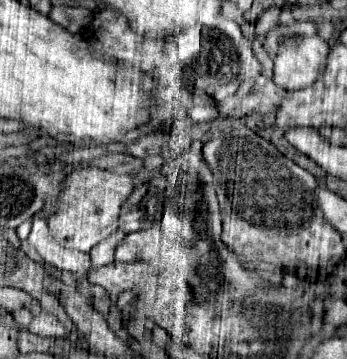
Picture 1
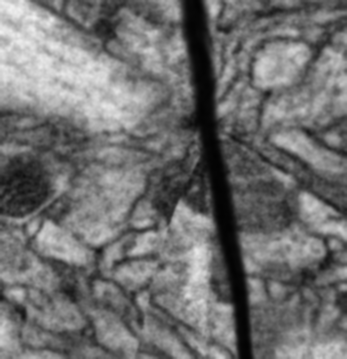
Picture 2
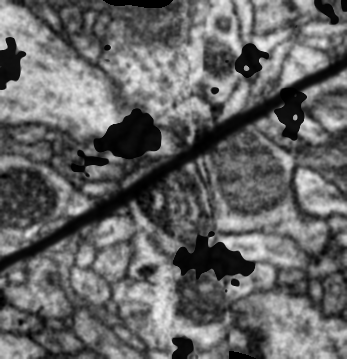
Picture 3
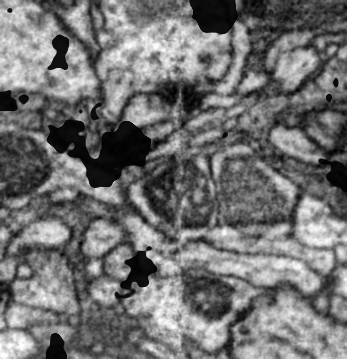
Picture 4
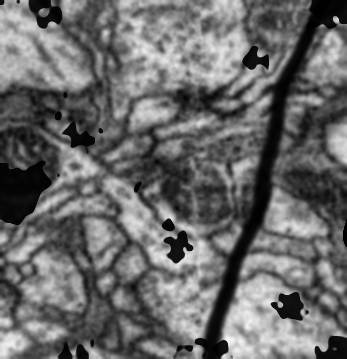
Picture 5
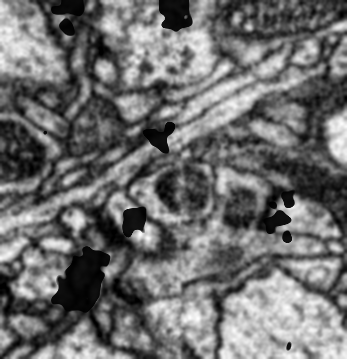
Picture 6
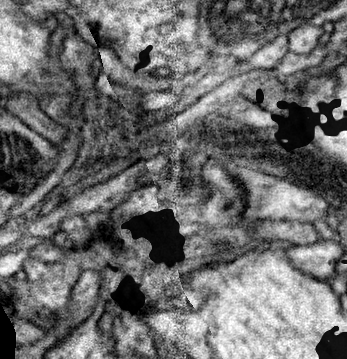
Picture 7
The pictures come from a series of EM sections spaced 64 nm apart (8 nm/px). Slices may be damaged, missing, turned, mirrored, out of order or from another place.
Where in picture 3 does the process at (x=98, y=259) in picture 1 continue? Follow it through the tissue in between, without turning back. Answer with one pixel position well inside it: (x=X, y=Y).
(x=86, y=256)

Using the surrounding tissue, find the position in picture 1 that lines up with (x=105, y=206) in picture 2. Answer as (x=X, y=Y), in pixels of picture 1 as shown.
(x=94, y=209)

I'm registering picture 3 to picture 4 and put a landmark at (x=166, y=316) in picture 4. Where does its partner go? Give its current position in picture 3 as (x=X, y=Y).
(x=160, y=321)

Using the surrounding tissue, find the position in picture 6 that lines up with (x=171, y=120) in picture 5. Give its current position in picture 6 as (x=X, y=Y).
(x=158, y=117)

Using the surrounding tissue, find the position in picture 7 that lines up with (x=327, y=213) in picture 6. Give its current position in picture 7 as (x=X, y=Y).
(x=322, y=201)

